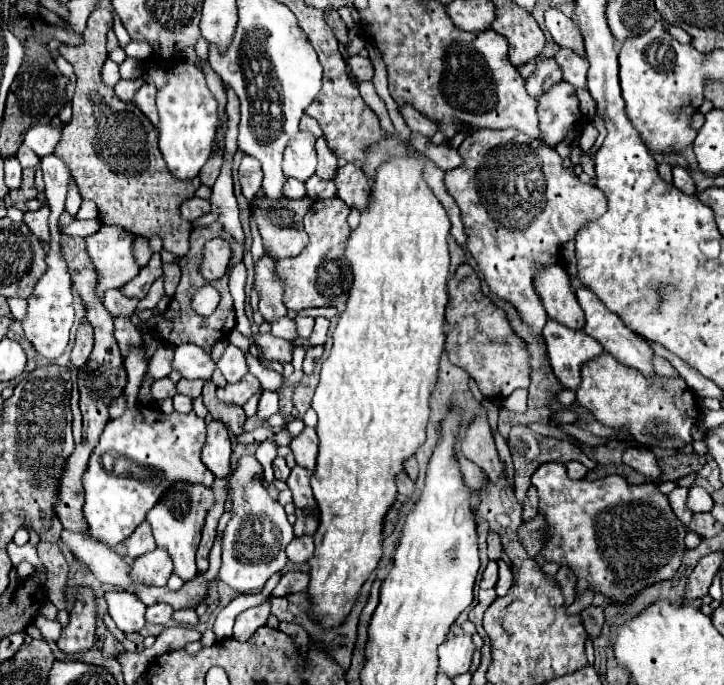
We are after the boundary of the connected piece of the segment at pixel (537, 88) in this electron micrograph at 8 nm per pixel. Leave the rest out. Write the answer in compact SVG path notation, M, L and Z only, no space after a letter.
M553 58L537 62L537 70L533 72L531 78L527 78L527 94L533 98L539 98L547 90L551 90L551 86L555 86L561 80L563 80L561 70Z

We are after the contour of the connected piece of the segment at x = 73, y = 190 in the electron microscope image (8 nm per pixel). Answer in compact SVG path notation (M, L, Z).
M75 184L69 186L69 192L67 192L67 202L65 202L65 210L75 216L77 210L79 210L79 204L81 204L81 194L79 194L79 188Z

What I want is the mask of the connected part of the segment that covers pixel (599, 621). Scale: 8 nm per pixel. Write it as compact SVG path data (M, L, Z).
M587 606L583 612L583 624L585 624L585 630L591 638L595 638L599 632L601 632L601 626L603 626L603 608L601 606Z

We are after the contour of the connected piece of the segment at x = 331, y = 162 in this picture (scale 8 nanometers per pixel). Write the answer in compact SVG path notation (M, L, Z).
M323 136L317 140L317 158L319 158L319 164L317 164L317 172L315 174L321 176L321 178L333 178L339 164L337 164L337 158L329 150L327 140Z

